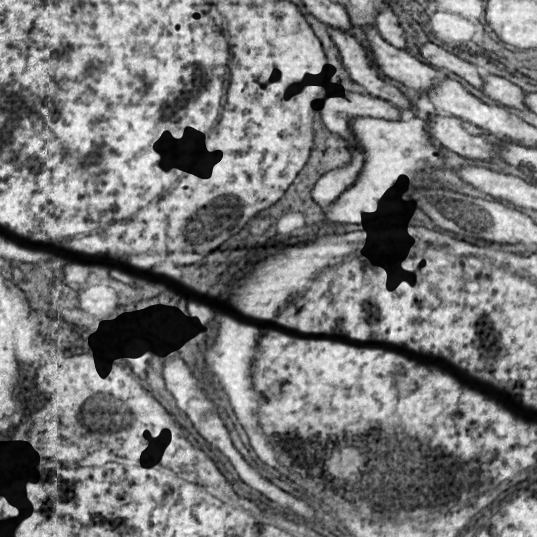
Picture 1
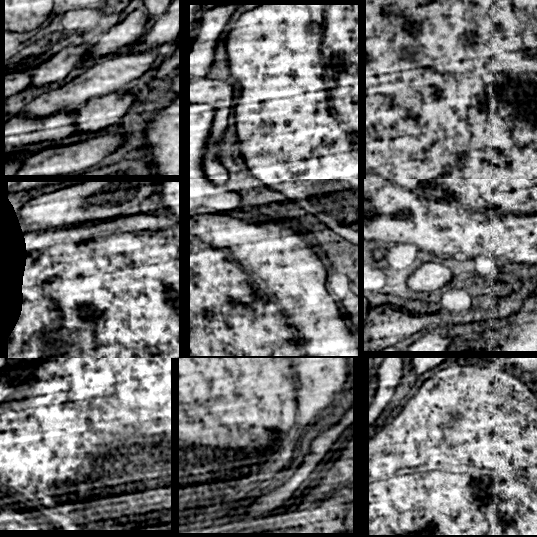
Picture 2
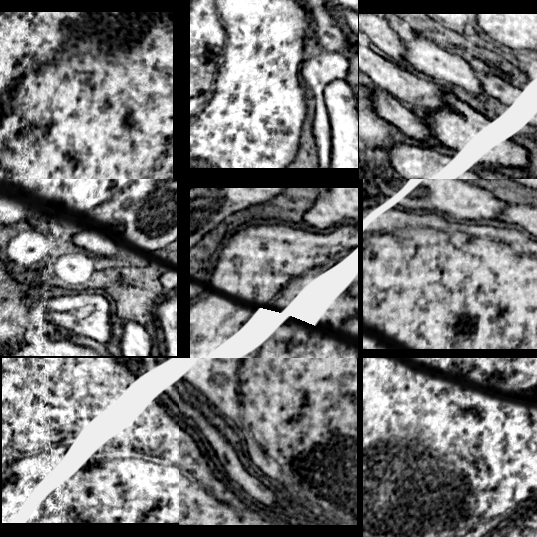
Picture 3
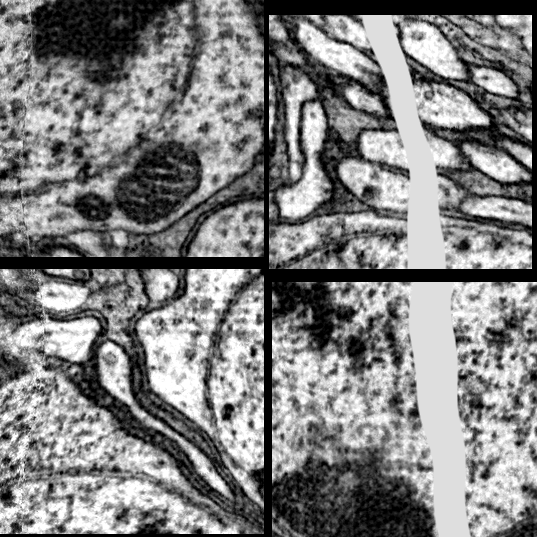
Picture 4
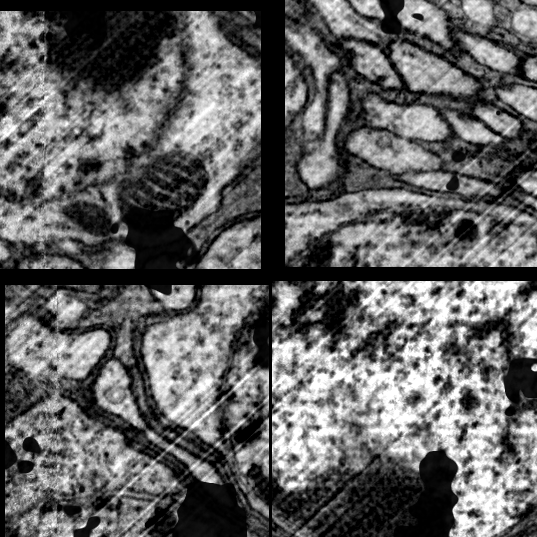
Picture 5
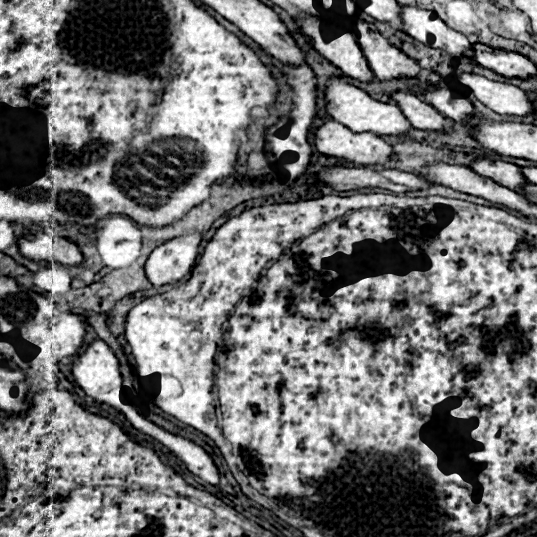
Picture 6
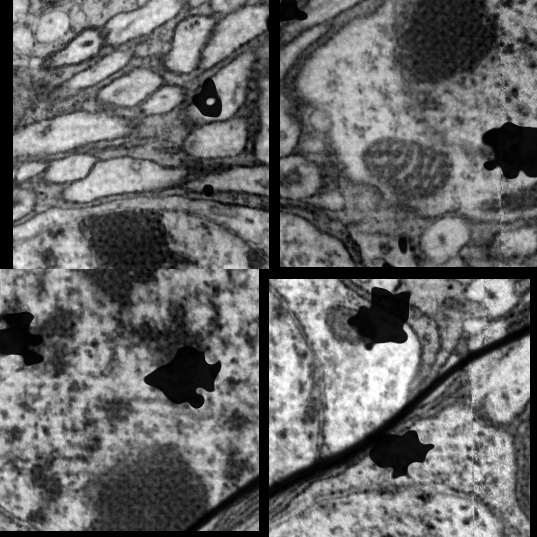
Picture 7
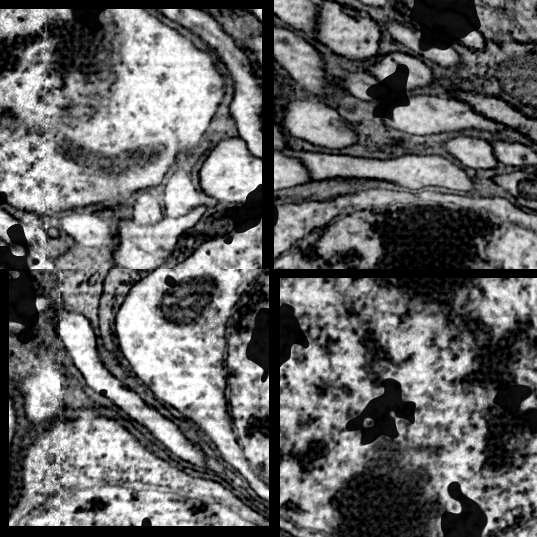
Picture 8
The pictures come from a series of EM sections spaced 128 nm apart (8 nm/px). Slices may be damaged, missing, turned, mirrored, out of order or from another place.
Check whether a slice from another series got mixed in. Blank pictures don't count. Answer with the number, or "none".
none

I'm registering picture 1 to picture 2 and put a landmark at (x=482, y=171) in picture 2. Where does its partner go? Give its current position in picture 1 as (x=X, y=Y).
(x=55, y=185)

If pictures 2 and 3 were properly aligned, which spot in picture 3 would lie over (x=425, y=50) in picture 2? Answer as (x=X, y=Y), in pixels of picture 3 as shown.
(x=98, y=59)

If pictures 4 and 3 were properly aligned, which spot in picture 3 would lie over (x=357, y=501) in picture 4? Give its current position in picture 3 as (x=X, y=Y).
(x=393, y=478)

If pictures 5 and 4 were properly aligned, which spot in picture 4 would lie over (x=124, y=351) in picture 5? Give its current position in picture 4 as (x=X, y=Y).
(x=110, y=332)

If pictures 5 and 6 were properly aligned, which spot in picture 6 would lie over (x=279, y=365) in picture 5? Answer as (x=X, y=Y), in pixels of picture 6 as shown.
(x=276, y=353)

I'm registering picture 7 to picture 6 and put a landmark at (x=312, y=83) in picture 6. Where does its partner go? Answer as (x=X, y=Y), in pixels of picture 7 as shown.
(x=239, y=88)

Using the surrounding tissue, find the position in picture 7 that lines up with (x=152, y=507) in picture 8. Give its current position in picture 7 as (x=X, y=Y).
(x=377, y=515)

